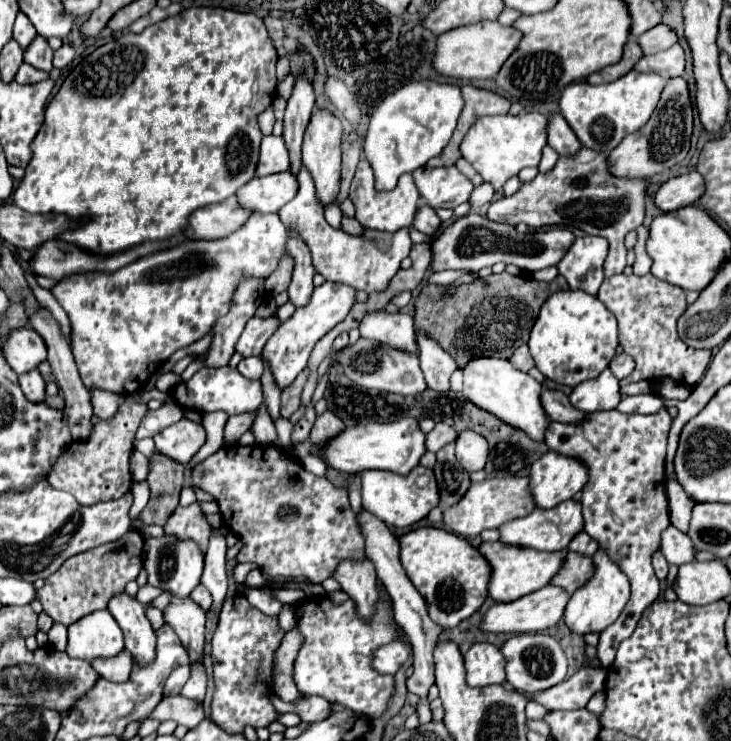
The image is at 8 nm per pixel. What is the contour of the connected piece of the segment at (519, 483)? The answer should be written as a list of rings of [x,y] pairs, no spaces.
[[[489,477],[481,483],[471,483],[469,493],[465,493],[465,497],[453,505],[453,509],[443,511],[443,521],[449,531],[471,537],[479,535],[483,529],[497,529],[511,519],[527,517],[533,509],[535,501],[529,493],[529,477]]]

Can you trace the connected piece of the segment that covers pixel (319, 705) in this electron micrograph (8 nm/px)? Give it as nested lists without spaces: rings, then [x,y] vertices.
[[[271,697],[271,703],[275,705],[277,711],[283,711],[283,713],[299,713],[301,721],[325,721],[327,717],[333,715],[333,709],[331,705],[321,699],[321,697],[305,697],[303,701],[299,701],[299,705],[287,705],[287,703],[281,703],[279,697]]]

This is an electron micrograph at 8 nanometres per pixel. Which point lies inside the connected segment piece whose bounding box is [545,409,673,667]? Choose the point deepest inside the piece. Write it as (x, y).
(625, 509)

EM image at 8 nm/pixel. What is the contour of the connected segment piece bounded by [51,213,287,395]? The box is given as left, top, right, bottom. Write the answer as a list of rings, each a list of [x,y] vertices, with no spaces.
[[[253,213],[237,233],[231,233],[225,239],[185,239],[175,247],[145,255],[113,273],[87,271],[63,277],[51,289],[51,293],[71,319],[73,355],[85,387],[99,387],[119,395],[129,395],[141,389],[141,385],[149,381],[157,367],[161,367],[177,349],[183,349],[205,337],[213,329],[215,321],[227,315],[233,293],[237,291],[237,285],[243,277],[265,279],[279,267],[285,241],[287,231],[279,215]]]

